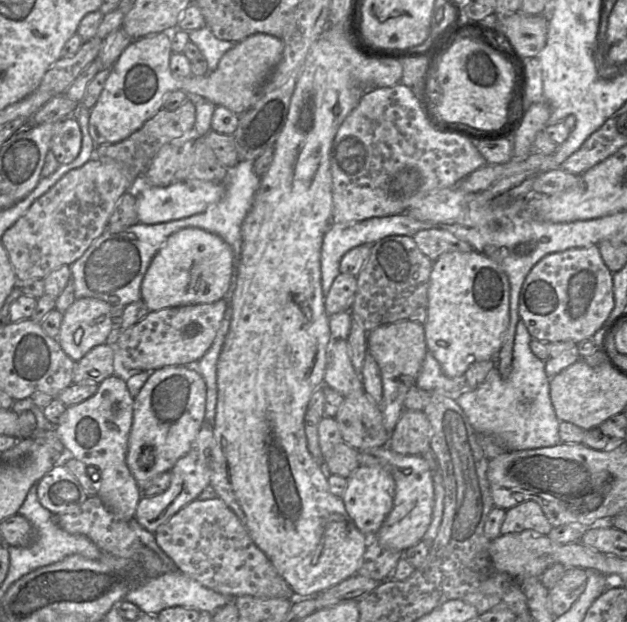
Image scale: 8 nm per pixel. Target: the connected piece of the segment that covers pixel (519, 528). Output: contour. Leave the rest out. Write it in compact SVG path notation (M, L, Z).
M525 501L506 510L501 534L519 533L525 530L548 535L553 526L535 501Z

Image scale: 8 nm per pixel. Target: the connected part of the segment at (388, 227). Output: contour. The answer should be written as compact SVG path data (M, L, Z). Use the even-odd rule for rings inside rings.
M397 214L386 217L370 218L358 222L344 224L334 224L327 230L323 237L323 243L320 254L320 274L321 290L323 300L326 298L335 278L340 274L339 265L342 257L358 246L373 246L376 242L388 236L409 236L413 237L421 230L433 228L433 225L416 220L407 214Z

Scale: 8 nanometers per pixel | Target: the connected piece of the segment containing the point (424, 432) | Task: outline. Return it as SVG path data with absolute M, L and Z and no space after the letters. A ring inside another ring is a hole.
M404 410L392 434L388 447L394 453L419 456L430 450L431 427L424 411Z

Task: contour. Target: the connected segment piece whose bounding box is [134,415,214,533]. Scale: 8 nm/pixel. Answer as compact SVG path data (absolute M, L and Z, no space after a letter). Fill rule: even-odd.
M204 415L204 424L191 444L189 451L170 470L171 482L169 488L158 495L141 497L134 517L143 528L155 533L159 526L166 523L187 504L196 500L200 493L210 485L208 459L213 442L213 425L205 423Z

